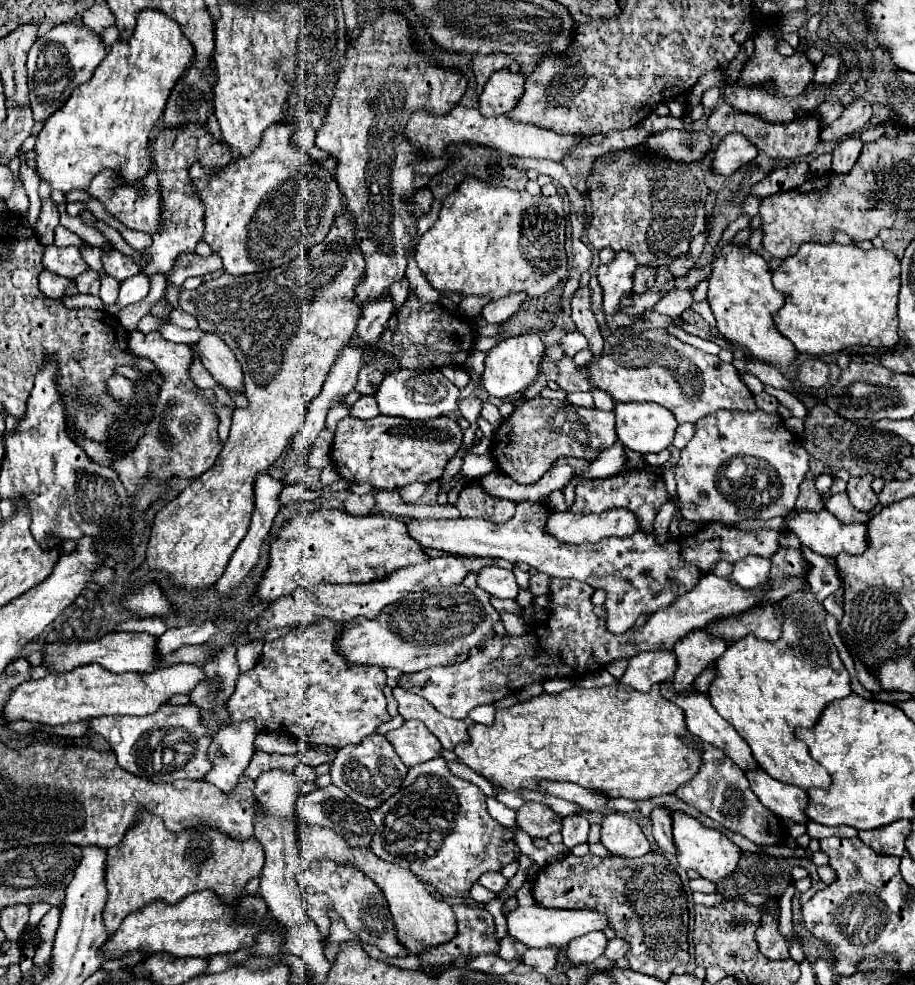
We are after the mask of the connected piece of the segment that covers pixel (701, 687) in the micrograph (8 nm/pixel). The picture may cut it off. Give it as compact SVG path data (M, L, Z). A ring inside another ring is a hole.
M708 668L695 680L694 684L697 690L701 693L708 691L710 682L716 677L716 668Z

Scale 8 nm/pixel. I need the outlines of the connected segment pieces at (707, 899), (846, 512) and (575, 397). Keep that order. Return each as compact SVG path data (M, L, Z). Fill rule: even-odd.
M694 892L694 904L700 904L700 906L714 906L722 902L730 900L720 894L700 894L700 892Z
M834 494L834 496L830 496L830 498L826 500L826 510L832 512L838 520L842 520L842 522L846 522L846 524L852 524L854 520L864 520L864 522L870 520L868 512L856 510L856 508L850 504L850 500L848 500L846 494Z
M572 392L572 394L568 394L566 400L568 400L570 404L574 404L574 406L594 408L594 400L592 400L592 394L590 394L590 392Z

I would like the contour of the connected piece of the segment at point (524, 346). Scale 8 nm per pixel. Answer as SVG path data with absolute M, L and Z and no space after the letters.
M538 334L512 336L512 338L506 338L504 342L500 342L498 346L494 346L484 360L486 368L482 374L482 382L484 382L486 392L496 398L506 398L506 396L518 394L524 388L528 388L540 374L542 354L544 354L544 342Z

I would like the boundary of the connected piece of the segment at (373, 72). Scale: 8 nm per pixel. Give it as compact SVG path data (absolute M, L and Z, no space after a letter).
M384 12L374 24L364 24L354 46L346 50L346 64L338 84L334 88L334 100L330 102L326 120L316 136L316 146L330 154L338 168L334 180L344 196L344 208L352 214L356 226L356 244L360 246L366 260L366 274L358 280L354 302L364 306L386 296L394 282L400 282L406 274L408 254L412 252L412 240L416 238L416 218L412 214L412 196L424 188L430 178L442 172L450 164L448 152L432 156L420 146L410 142L404 128L414 112L432 112L432 116L446 116L466 92L466 82L460 74L444 68L436 68L428 58L414 52L408 24L398 14Z

